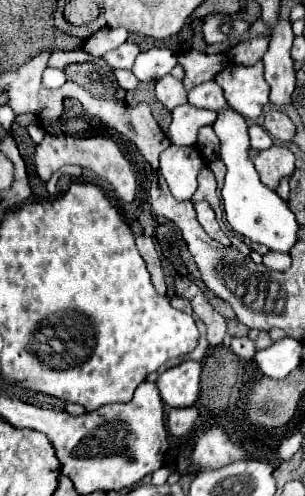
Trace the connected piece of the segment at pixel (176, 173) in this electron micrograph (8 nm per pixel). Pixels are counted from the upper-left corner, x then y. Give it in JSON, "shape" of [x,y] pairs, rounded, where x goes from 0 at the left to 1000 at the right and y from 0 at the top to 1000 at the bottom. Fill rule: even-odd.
{"shape":[[[557,292],[525,308],[525,349],[538,353],[557,389],[584,405],[623,405],[649,377],[649,349],[669,337],[669,325],[636,292],[584,296]]]}

